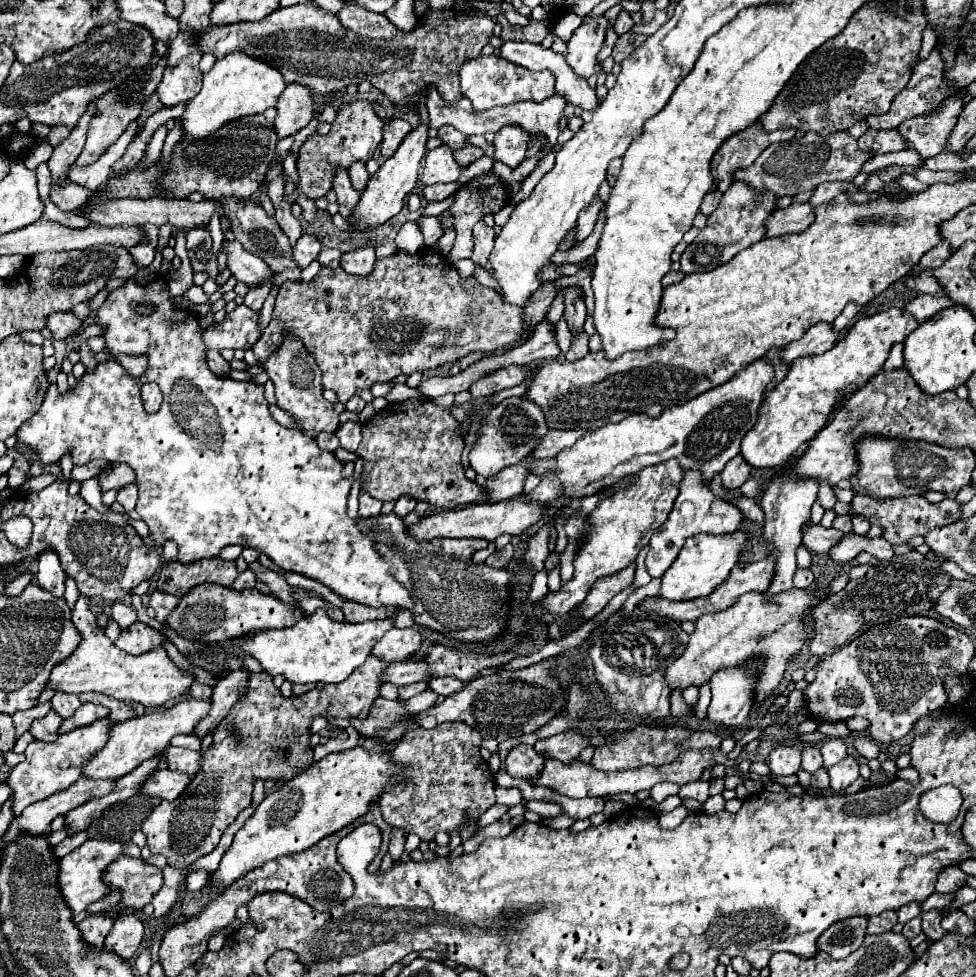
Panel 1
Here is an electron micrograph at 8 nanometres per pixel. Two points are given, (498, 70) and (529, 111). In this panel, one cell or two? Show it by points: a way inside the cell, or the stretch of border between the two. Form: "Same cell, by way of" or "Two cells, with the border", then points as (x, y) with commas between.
Two cells, with the border (463, 95), (478, 112), (481, 112), (493, 107), (505, 106), (507, 103), (515, 104), (516, 102), (528, 100), (541, 102), (555, 93)

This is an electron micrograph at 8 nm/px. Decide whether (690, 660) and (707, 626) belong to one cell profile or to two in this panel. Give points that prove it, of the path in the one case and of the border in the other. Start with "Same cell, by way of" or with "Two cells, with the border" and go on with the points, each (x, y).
Same cell, by way of (696, 640)

